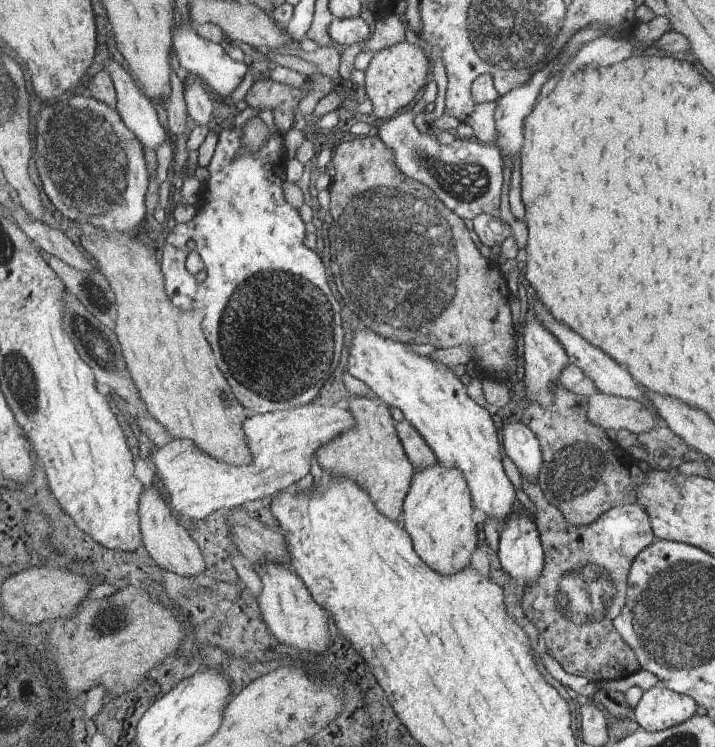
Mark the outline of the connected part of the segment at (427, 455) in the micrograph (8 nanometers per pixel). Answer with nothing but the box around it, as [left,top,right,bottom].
[396,418,439,470]

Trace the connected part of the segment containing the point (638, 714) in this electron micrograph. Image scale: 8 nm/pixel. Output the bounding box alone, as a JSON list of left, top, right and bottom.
[633,684,697,731]

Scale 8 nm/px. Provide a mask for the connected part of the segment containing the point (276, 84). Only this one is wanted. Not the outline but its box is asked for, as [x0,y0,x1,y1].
[243,76,309,135]

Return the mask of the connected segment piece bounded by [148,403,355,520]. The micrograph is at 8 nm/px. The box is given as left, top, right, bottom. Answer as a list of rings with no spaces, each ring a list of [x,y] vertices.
[[[311,403],[292,409],[259,412],[259,414],[256,413],[247,418],[244,424],[247,446],[253,456],[253,462],[250,462],[249,465],[237,465],[217,460],[217,458],[205,454],[205,451],[201,450],[193,440],[187,438],[178,438],[171,444],[158,447],[149,456],[148,462],[155,469],[156,477],[162,481],[165,491],[169,494],[169,505],[172,510],[181,516],[193,518],[193,520],[203,520],[219,508],[231,510],[231,508],[241,507],[250,500],[259,500],[267,498],[267,496],[274,497],[291,484],[296,484],[311,472],[313,456],[318,449],[327,442],[331,442],[333,438],[337,438],[339,434],[351,430],[353,426],[355,426],[355,418],[344,403],[330,406]]]

